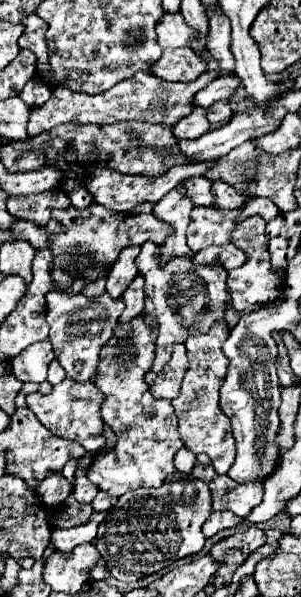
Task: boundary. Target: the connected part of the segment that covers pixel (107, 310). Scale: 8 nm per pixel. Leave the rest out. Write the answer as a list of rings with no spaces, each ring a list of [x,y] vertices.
[[[49,292],[47,296],[47,324],[51,326],[49,340],[55,350],[55,358],[65,368],[67,378],[87,382],[95,376],[95,364],[99,362],[99,350],[113,336],[113,328],[125,310],[123,298],[111,298],[103,292],[99,298],[69,296],[63,292]]]

